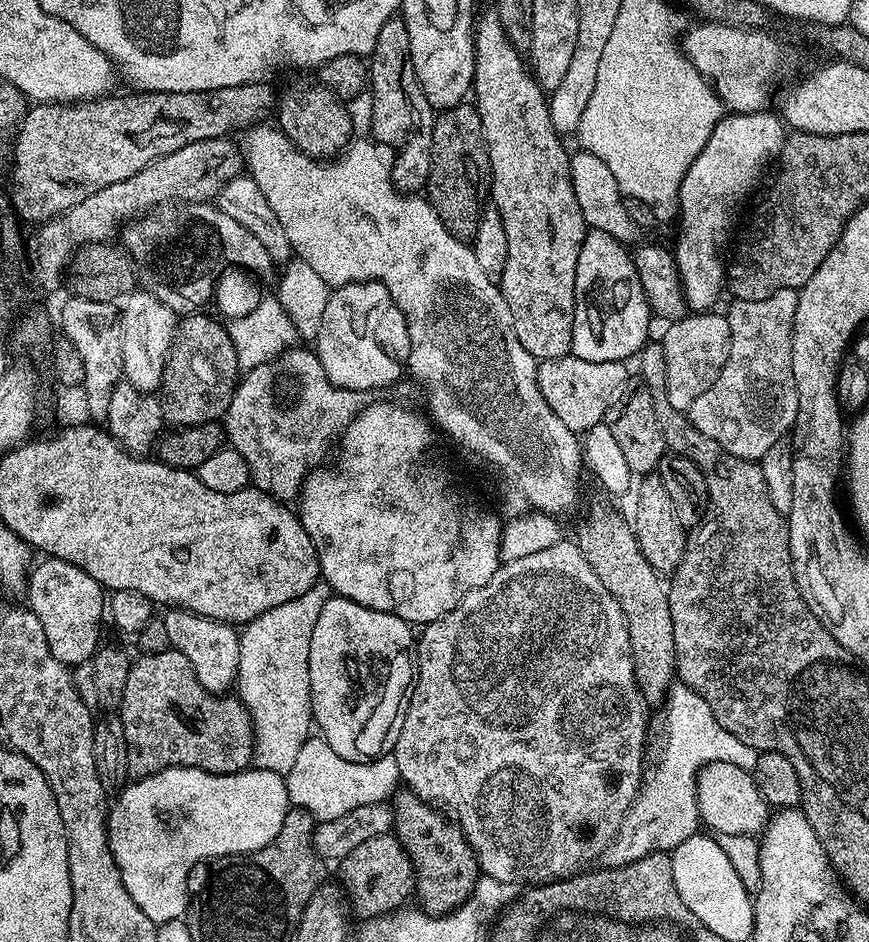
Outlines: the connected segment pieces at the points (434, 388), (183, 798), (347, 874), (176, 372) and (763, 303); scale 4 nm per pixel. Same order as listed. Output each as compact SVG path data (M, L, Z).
M253 126L243 133L242 160L252 180L258 184L258 190L262 190L262 194L266 194L266 202L270 202L270 210L274 210L274 218L278 218L278 222L282 224L282 230L286 232L286 238L290 242L293 253L299 259L310 262L313 270L329 286L363 284L365 280L378 280L386 286L386 290L392 296L393 305L397 309L400 307L400 312L404 315L405 322L408 323L407 371L409 368L412 371L413 378L429 392L428 404L432 407L433 414L436 415L434 420L437 425L448 424L448 428L452 428L452 388L448 388L448 384L456 384L456 388L460 388L460 384L468 384L468 380L456 380L456 376L448 376L448 372L456 372L456 368L452 368L452 340L460 340L460 336L464 336L464 340L500 340L500 348L504 348L504 352L488 352L488 360L492 360L492 356L496 356L496 360L508 360L508 364L512 364L512 360L516 360L516 368L520 368L520 372L536 372L537 361L533 360L530 353L518 342L518 338L511 330L508 307L504 304L503 292L500 291L497 281L489 273L484 272L482 266L478 266L475 251L443 225L439 214L427 199L419 200L421 198L419 195L398 192L393 186L392 157L394 153L392 145L379 143L372 138L360 141L357 139L355 142L349 143L348 147L331 162L321 162L302 154L289 142L287 136L275 127L272 127L273 129L260 127L264 126Z
M253 767L228 776L214 776L200 768L167 768L133 781L115 799L110 818L109 843L127 892L157 925L181 919L188 906L192 870L202 861L222 856L249 856L276 841L290 811L288 786L278 772Z
M389 834L371 839L358 850L354 850L339 861L340 876L344 879L344 888L348 891L348 896L352 899L352 904L356 907L356 912L360 916L384 916L387 912L392 912L395 908L400 908L404 904L404 899L413 895L416 886L416 873L412 871L412 860L408 857L408 852L400 845L395 835Z
M208 314L185 315L177 323L176 333L168 351L158 396L164 411L165 421L177 429L192 428L195 424L210 424L219 421L227 412L232 396L236 393L238 373L241 371L241 366L236 360L234 344L228 336L227 327L212 319L216 318Z
M791 288L786 290L778 290L769 296L759 298L740 298L737 304L733 306L729 312L726 312L726 327L728 329L728 353L724 355L724 364L720 368L719 374L714 378L714 382L702 394L698 394L698 398L694 398L694 402L686 409L686 416L693 429L710 438L714 442L722 445L725 452L732 456L737 456L743 460L751 460L753 462L763 461L764 455L771 448L777 447L781 443L780 439L787 437L791 433L792 426L796 422L796 394L792 387L792 378L790 375L790 365L792 362L792 319L796 313L796 297L797 293Z

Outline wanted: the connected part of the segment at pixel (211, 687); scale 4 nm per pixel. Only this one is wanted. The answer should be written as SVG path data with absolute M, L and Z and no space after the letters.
M168 610L164 616L164 632L175 651L186 654L186 662L194 666L198 682L213 694L224 694L237 683L240 674L240 632L223 620L211 620L196 612Z

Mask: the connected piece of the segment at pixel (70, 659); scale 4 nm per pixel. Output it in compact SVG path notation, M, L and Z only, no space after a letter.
M55 558L41 559L41 564L31 569L26 580L28 592L27 607L42 622L42 630L46 630L46 642L50 646L50 654L58 658L65 666L77 666L91 661L101 647L100 623L106 620L106 592L105 589L90 574L86 574L78 566L65 560Z

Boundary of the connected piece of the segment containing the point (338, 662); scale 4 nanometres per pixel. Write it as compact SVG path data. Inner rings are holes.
M333 595L332 599L322 606L322 614L318 614L318 622L312 635L312 657L310 658L310 686L312 687L312 714L315 727L320 727L319 735L334 750L334 754L342 754L347 760L359 760L367 762L383 757L391 753L396 747L400 731L404 725L404 714L410 703L410 689L414 684L414 677L418 672L418 640L414 635L413 625L407 624L402 618L398 618L389 612L379 612L373 608L362 606L353 600L347 600L345 596Z

